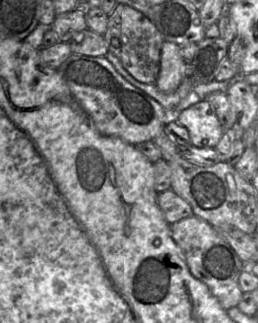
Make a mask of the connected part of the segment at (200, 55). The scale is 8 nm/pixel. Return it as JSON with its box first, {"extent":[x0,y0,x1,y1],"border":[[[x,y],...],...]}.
{"extent":[187,38,229,90],"border":[[[208,38],[197,43],[197,51],[193,57],[191,64],[188,66],[187,77],[192,83],[192,90],[194,85],[207,84],[215,80],[219,71],[221,62],[228,58],[229,44],[221,38]]]}

